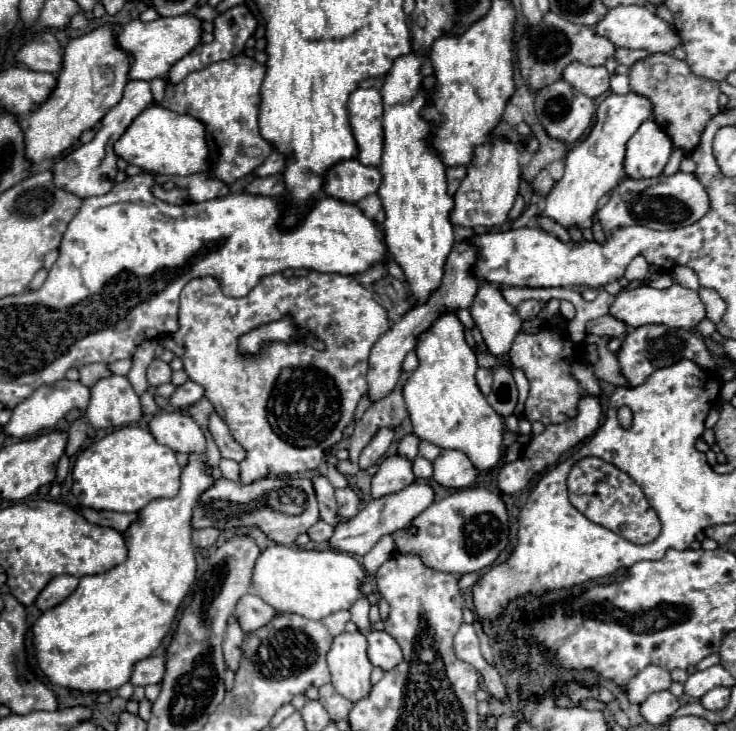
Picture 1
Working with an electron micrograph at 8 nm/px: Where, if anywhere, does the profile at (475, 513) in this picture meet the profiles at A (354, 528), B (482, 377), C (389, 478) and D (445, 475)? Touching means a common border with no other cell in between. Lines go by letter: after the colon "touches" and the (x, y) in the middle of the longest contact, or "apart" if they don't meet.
A: touches (413, 519)
B: apart
C: apart
D: touches (462, 488)

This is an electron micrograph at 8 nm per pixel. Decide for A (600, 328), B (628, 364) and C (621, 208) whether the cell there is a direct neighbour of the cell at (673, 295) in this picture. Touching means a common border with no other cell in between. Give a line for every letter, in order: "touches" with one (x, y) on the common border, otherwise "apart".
A: touches (619, 319)
B: touches (639, 325)
C: apart

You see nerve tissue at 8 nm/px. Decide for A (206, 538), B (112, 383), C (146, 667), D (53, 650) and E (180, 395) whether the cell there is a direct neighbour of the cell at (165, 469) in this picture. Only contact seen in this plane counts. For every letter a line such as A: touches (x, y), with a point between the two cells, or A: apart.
A: apart
B: touches (126, 424)
C: apart
D: touches (165, 497)
E: apart

